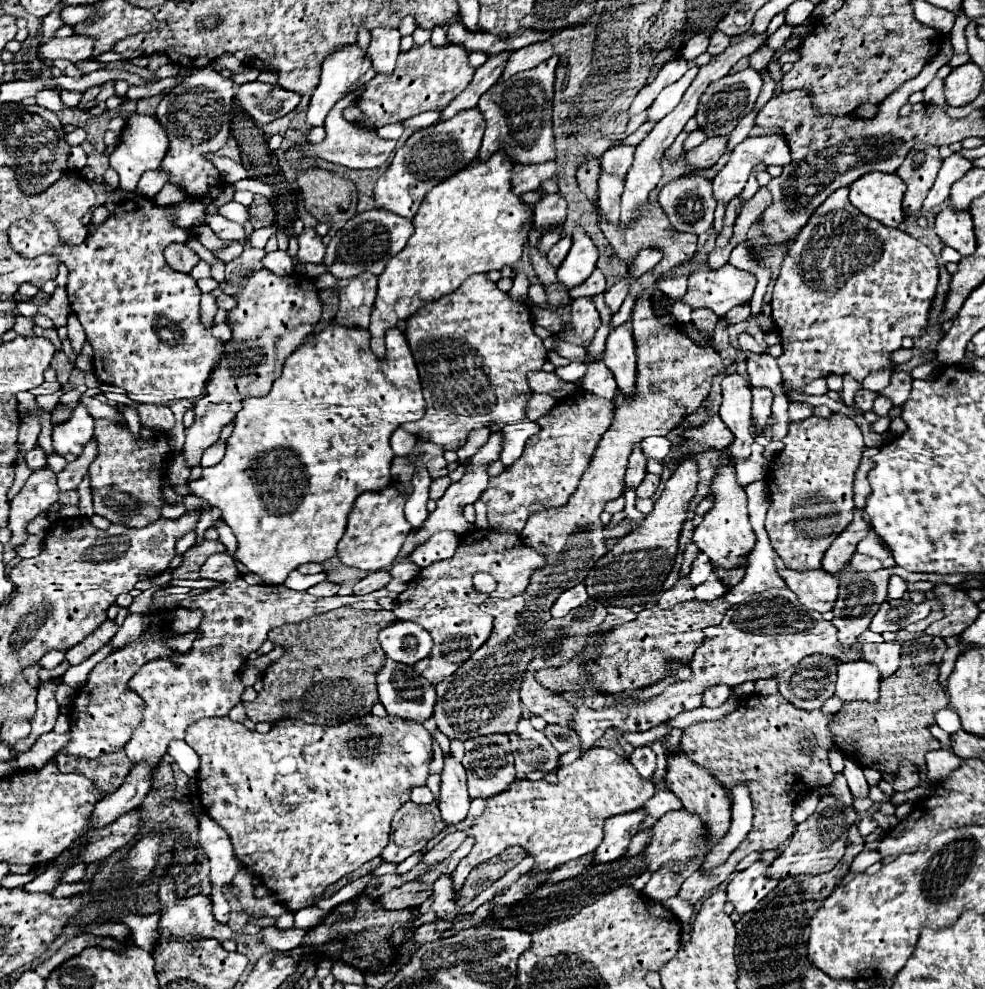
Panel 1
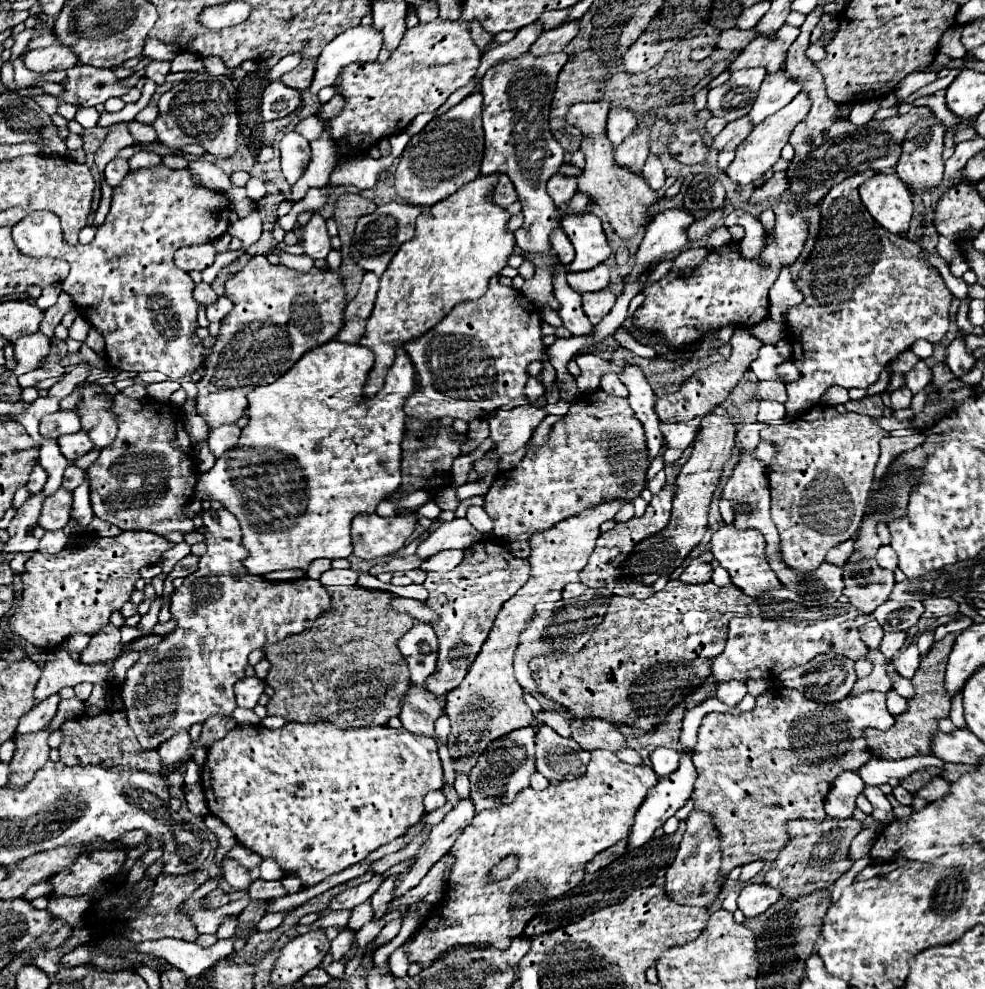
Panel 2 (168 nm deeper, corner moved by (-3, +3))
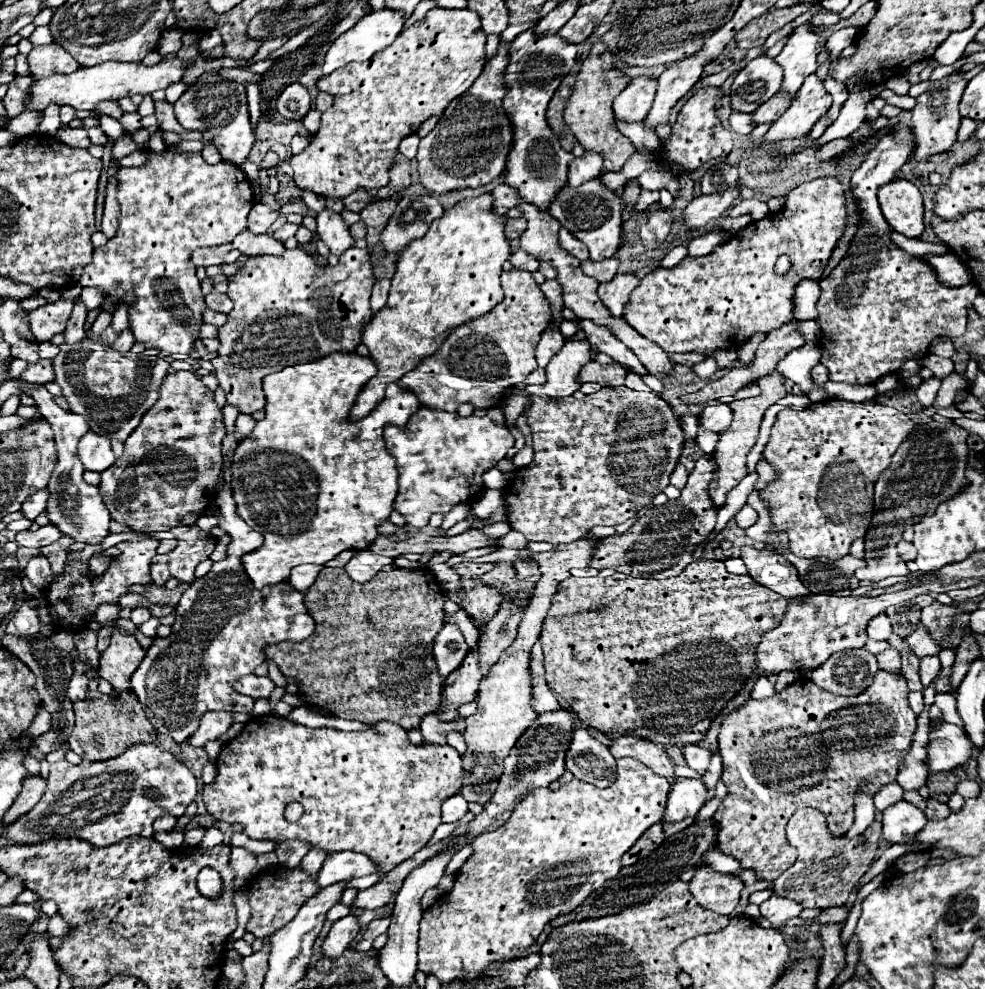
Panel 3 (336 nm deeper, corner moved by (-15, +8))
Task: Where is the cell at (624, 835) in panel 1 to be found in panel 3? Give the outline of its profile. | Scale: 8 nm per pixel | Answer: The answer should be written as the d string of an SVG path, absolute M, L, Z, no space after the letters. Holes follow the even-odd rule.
M676 778L668 792L662 822L678 822L696 816L700 806L706 802L706 792L702 778Z

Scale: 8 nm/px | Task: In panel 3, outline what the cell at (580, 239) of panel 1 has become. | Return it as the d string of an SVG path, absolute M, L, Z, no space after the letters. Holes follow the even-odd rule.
M598 180L584 182L576 190L564 188L558 196L556 202L548 208L550 214L566 228L570 230L578 240L582 240L588 250L592 260L604 260L612 258L616 250L620 248L620 232L622 232L622 202L616 196L616 192L604 188Z

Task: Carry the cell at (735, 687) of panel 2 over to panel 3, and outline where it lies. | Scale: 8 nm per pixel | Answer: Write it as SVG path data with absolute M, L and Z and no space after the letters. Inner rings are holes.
M756 678L754 680L754 686L750 690L750 698L766 698L766 696L772 696L774 694L774 684L768 682L768 678Z

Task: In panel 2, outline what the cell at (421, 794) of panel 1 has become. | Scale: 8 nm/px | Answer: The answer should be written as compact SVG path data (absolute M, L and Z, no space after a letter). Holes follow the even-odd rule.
M432 791L432 793L428 793L428 795L424 797L424 805L426 805L426 811L428 811L428 813L440 809L444 803L446 803L446 797L444 797L442 791Z

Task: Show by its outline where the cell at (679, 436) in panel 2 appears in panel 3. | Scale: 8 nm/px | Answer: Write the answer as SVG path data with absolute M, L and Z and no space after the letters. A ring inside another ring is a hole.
M708 404L702 414L698 416L698 428L724 432L732 422L732 412L726 404Z

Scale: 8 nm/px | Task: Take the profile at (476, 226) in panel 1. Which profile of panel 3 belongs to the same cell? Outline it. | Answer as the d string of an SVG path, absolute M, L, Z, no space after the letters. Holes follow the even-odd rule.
M480 194L476 198L466 198L454 204L452 208L444 210L440 218L436 218L426 232L426 236L412 240L404 254L396 264L396 274L392 278L392 288L388 296L388 304L374 314L374 318L364 326L362 342L368 346L372 360L378 366L378 374L362 388L360 396L356 398L350 418L364 418L376 404L384 398L384 390L390 382L398 382L408 370L412 370L420 358L434 354L440 348L440 342L450 334L452 328L476 318L484 316L492 306L502 300L500 288L500 274L502 264L510 258L510 240L504 234L506 216L494 212L492 194Z

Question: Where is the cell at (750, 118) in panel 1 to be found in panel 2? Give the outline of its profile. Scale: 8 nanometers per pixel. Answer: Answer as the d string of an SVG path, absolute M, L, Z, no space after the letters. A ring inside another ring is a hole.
M778 69L776 73L768 73L762 81L762 87L758 91L756 103L752 105L752 111L748 113L752 119L752 125L762 123L768 115L780 111L784 105L788 105L802 87L798 85L796 79L786 75L786 69Z

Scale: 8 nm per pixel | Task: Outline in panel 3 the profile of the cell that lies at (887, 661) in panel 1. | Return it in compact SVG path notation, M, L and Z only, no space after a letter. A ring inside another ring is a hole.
M924 656L924 658L920 658L920 680L922 680L924 686L928 686L934 680L938 670L940 670L938 656Z

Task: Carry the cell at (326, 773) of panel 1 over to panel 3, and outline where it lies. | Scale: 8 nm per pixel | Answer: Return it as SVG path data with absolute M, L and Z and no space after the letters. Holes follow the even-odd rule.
M274 714L252 718L236 738L232 738L228 744L222 746L222 752L218 754L216 764L218 764L216 780L212 784L204 786L204 790L202 790L206 810L216 820L222 820L222 822L228 822L228 824L238 822L238 824L244 826L244 834L248 838L256 838L256 840L272 840L276 844L286 842L286 840L300 840L300 842L308 842L312 850L324 850L328 854L340 852L340 850L362 852L362 854L370 856L374 862L380 862L384 872L390 872L396 864L408 860L412 854L416 854L430 840L430 836L434 834L436 826L442 822L440 820L440 806L442 806L444 798L460 792L462 776L464 776L462 758L460 758L460 754L452 746L448 746L448 744L440 746L440 744L430 744L430 742L412 744L410 738L408 738L408 732L404 728L392 724L392 722L376 722L376 724L372 724L372 728L360 730L360 732L342 732L342 730L334 730L334 728L308 728L308 726L300 726L300 724L294 724L294 722L290 722L286 718L280 718L280 716L274 716ZM288 802L300 802L304 806L304 816L298 822L294 822L294 824L286 822L284 816L282 816L284 814L284 806Z

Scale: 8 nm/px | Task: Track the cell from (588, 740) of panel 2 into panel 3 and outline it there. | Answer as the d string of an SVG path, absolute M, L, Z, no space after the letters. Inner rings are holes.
M622 734L618 738L612 738L608 750L612 752L614 758L622 758L622 756L630 756L640 760L642 764L646 764L648 768L652 768L656 774L668 778L674 782L674 774L672 774L672 766L674 762L668 758L668 754L664 752L664 748L656 746L654 742L634 736L634 734Z

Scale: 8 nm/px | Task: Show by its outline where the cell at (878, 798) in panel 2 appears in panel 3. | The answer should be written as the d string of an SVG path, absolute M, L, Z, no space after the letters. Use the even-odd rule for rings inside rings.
M900 800L882 812L882 838L890 844L912 842L914 834L924 828L924 822L926 816L922 810L906 800Z

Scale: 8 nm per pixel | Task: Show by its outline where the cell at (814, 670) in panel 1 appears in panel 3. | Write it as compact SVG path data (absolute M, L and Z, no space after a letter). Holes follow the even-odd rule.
M858 648L832 654L822 666L810 670L806 678L832 694L856 696L872 684L878 670L876 656L864 648Z

